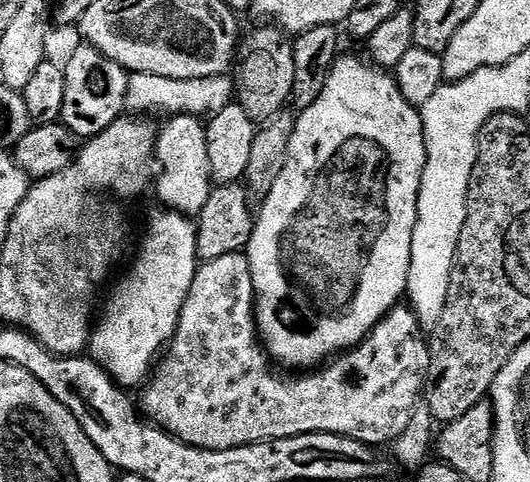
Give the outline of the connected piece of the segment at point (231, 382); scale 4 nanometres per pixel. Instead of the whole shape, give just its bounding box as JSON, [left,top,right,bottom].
[142,253,432,451]

